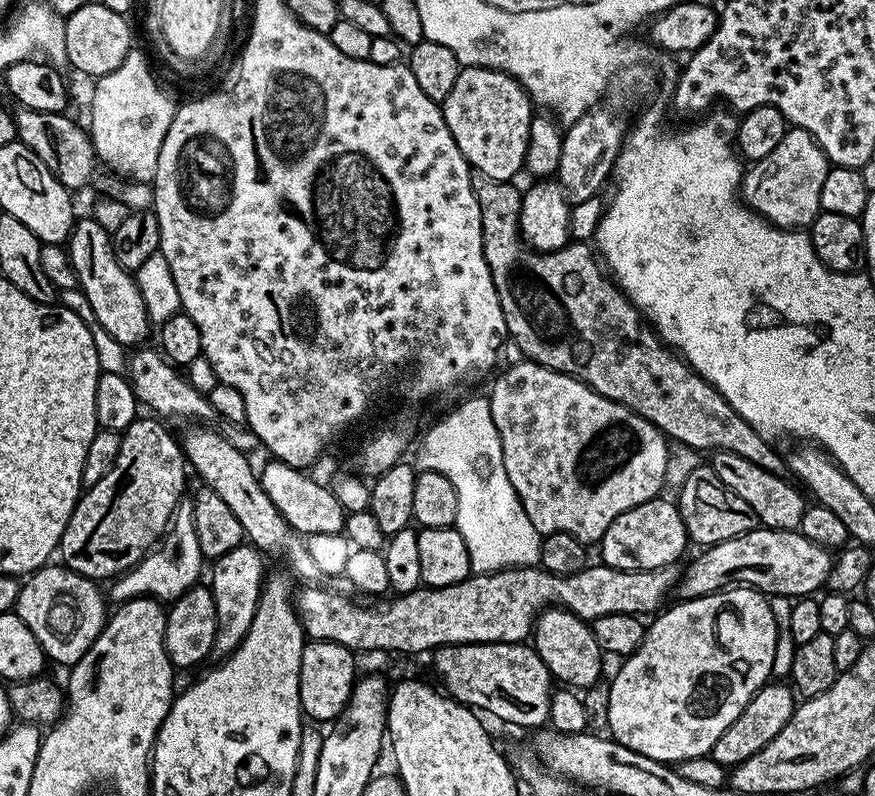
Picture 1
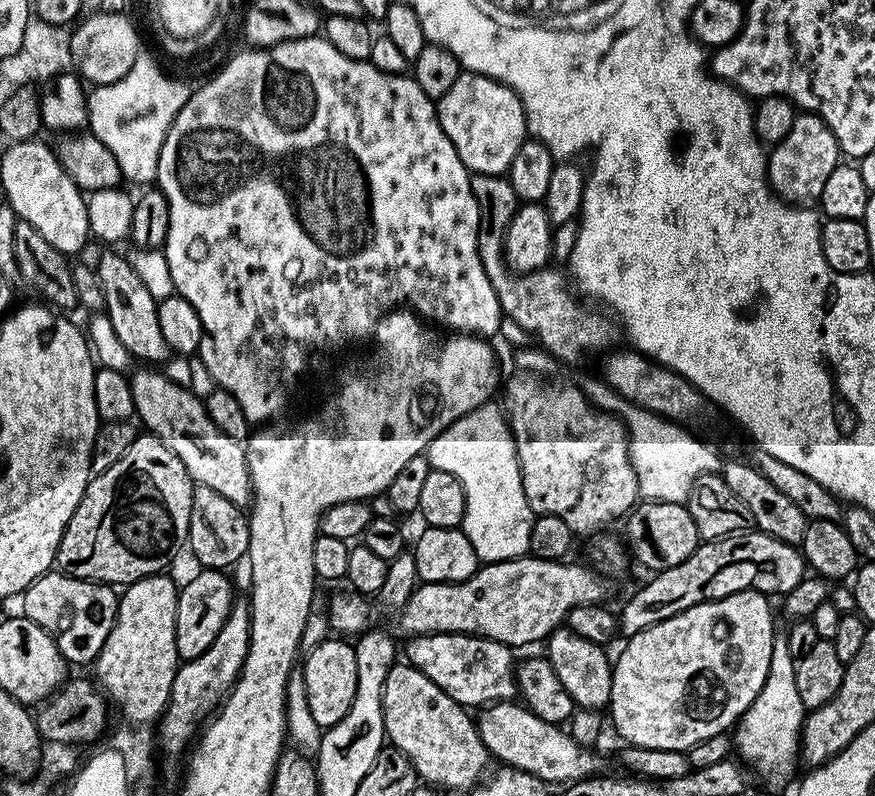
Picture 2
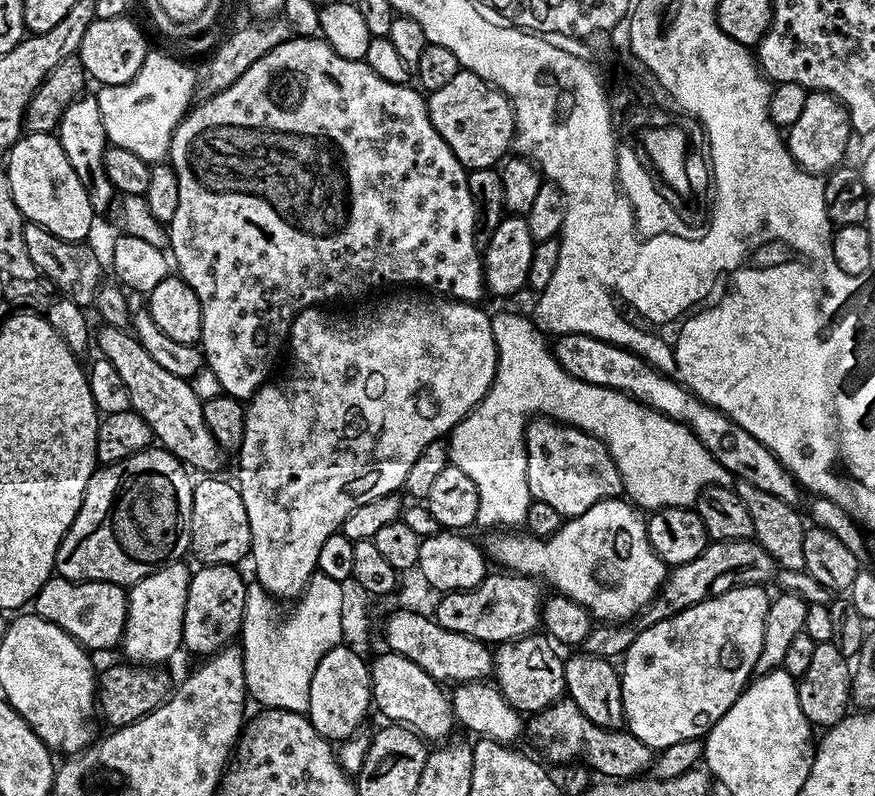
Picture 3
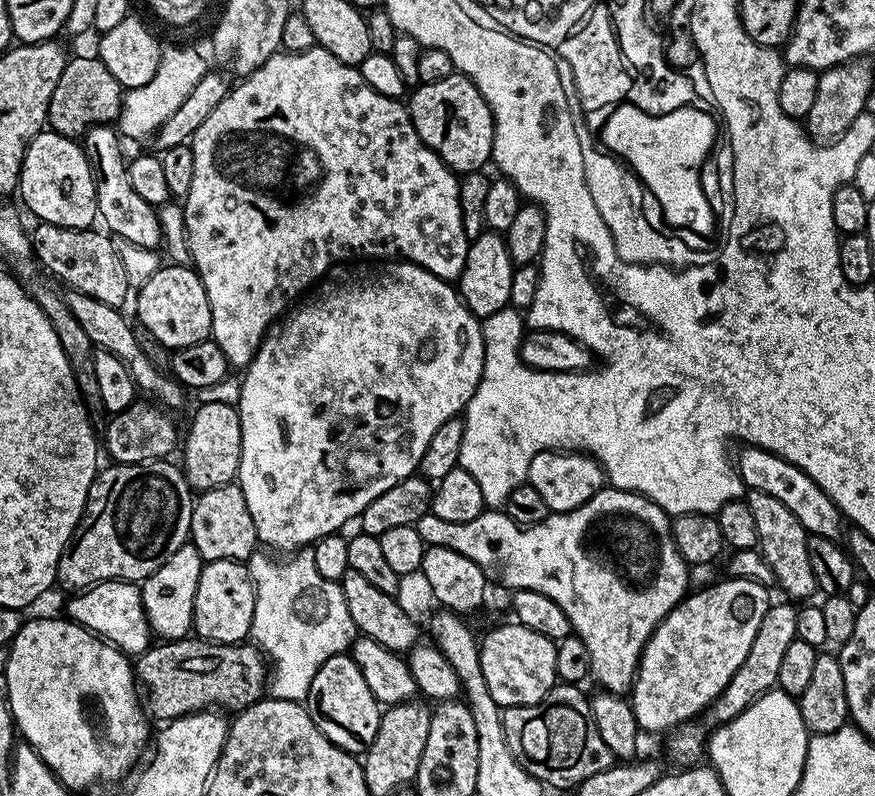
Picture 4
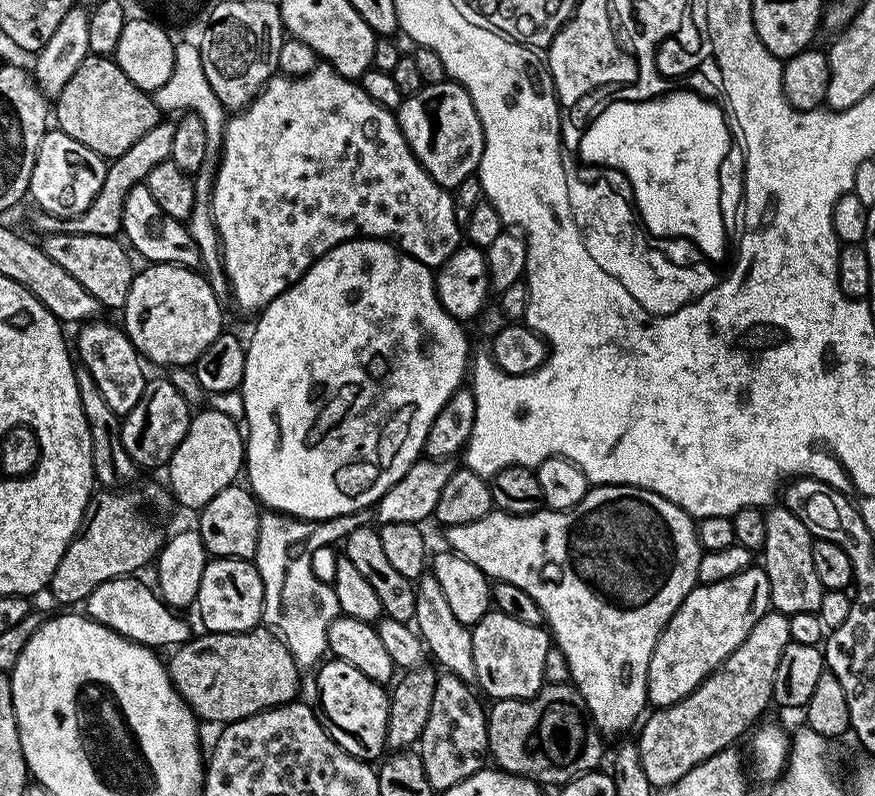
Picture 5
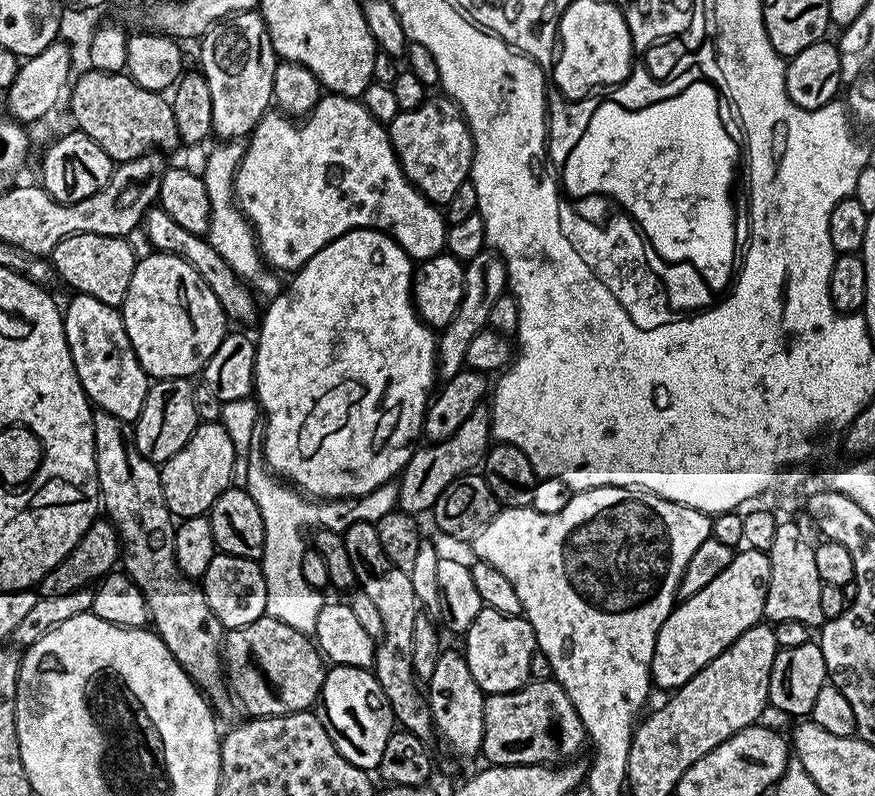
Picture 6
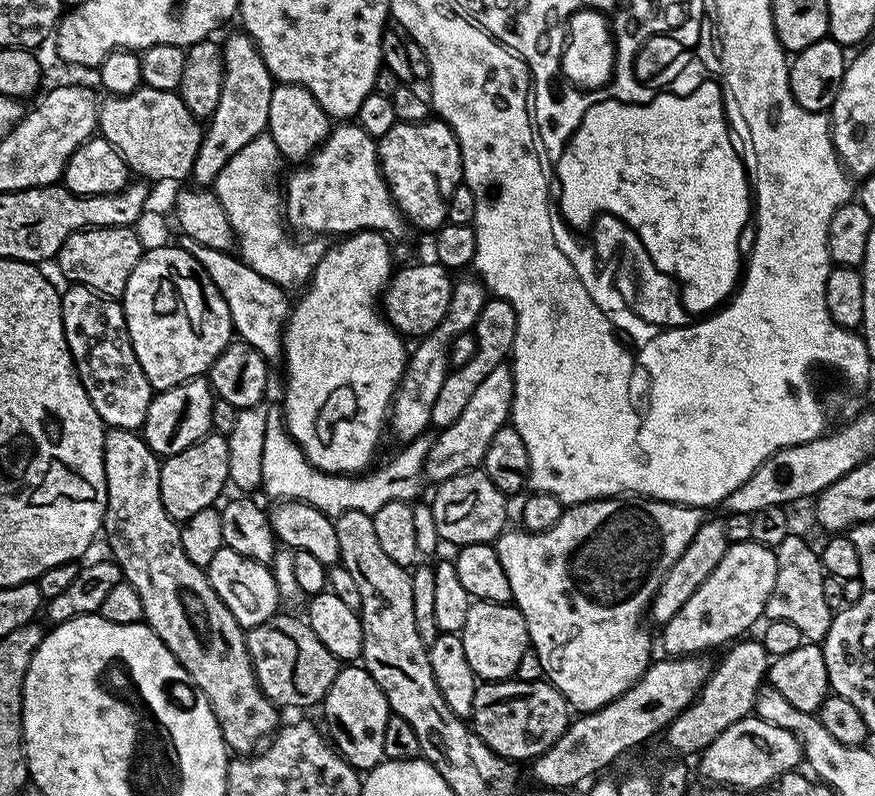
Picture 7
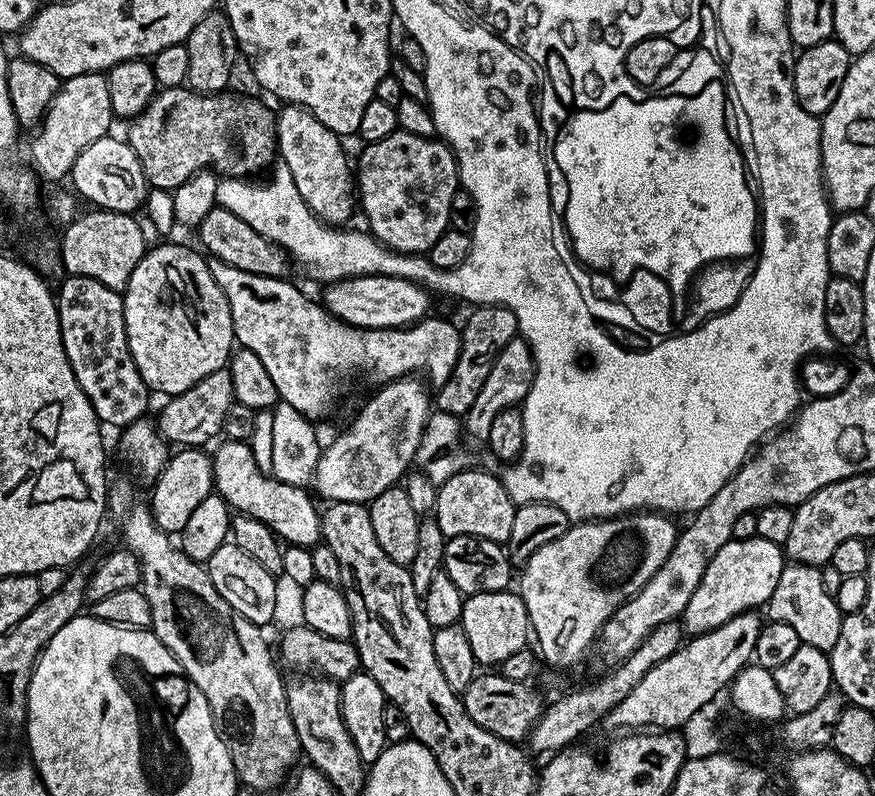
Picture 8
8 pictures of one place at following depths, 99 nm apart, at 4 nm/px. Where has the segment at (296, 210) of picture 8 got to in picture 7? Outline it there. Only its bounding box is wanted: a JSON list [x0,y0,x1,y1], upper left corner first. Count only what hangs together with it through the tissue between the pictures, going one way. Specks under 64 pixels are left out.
[214,134,326,289]

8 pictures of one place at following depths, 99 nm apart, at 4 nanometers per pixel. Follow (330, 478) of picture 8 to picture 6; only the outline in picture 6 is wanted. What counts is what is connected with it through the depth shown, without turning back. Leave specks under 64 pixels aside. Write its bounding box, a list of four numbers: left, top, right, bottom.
[436,250,508,381]

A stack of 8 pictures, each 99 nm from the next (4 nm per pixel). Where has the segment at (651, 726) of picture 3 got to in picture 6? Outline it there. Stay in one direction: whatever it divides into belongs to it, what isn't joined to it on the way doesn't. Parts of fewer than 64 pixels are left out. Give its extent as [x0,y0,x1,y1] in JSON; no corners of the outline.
[652,548,770,690]

